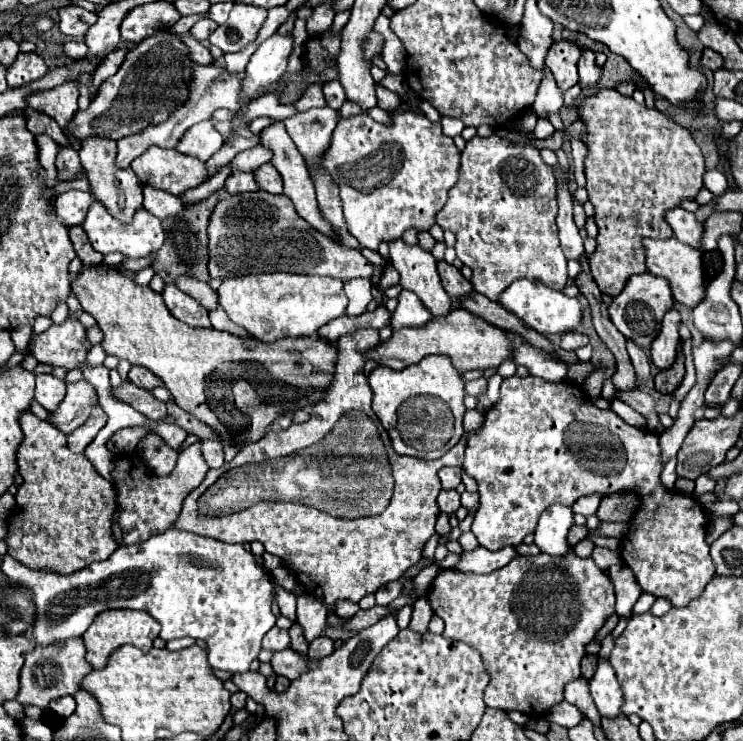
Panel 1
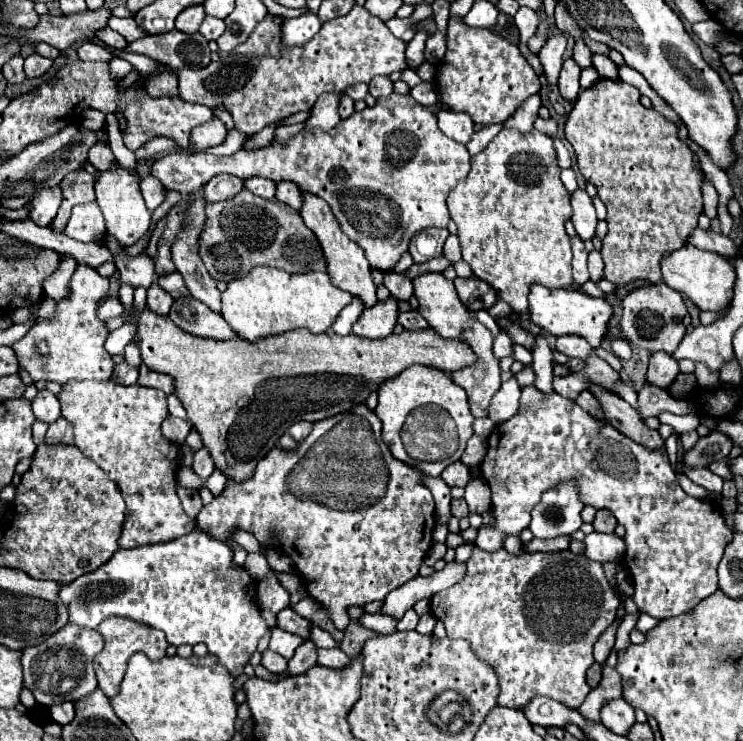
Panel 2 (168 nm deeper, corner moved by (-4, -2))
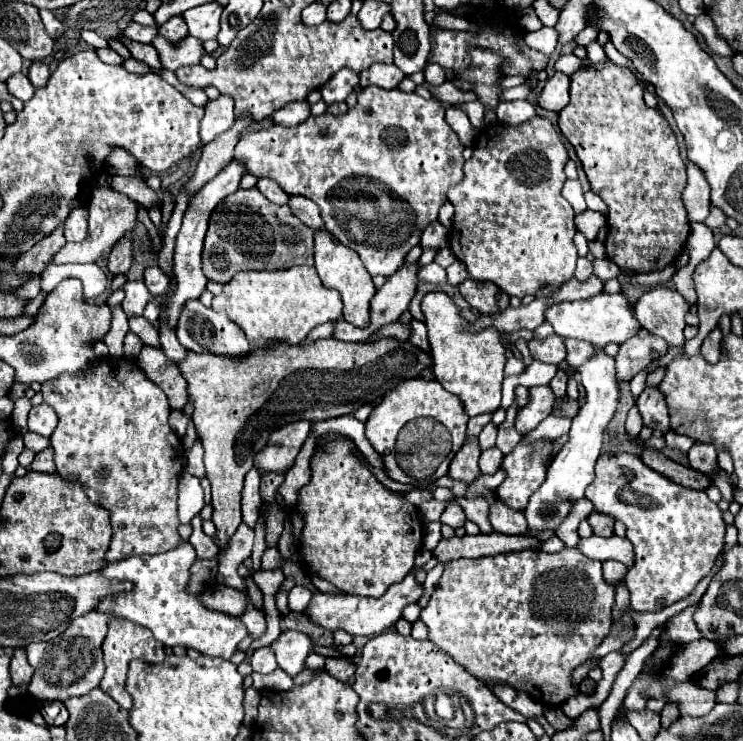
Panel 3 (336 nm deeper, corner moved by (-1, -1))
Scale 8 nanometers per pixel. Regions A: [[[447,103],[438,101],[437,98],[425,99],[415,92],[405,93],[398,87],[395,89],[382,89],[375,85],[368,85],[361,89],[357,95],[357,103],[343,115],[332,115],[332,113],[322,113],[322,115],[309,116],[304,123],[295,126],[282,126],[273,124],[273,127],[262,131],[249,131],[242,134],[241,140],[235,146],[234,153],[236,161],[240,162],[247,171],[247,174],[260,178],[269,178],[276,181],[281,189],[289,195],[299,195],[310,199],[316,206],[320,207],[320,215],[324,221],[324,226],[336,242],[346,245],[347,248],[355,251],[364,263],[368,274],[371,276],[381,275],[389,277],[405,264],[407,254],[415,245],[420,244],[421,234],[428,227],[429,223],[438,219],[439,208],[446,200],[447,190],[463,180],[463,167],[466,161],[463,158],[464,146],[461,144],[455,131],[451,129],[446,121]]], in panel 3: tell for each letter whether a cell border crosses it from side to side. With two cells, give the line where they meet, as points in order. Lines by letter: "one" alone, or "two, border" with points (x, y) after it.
A: one

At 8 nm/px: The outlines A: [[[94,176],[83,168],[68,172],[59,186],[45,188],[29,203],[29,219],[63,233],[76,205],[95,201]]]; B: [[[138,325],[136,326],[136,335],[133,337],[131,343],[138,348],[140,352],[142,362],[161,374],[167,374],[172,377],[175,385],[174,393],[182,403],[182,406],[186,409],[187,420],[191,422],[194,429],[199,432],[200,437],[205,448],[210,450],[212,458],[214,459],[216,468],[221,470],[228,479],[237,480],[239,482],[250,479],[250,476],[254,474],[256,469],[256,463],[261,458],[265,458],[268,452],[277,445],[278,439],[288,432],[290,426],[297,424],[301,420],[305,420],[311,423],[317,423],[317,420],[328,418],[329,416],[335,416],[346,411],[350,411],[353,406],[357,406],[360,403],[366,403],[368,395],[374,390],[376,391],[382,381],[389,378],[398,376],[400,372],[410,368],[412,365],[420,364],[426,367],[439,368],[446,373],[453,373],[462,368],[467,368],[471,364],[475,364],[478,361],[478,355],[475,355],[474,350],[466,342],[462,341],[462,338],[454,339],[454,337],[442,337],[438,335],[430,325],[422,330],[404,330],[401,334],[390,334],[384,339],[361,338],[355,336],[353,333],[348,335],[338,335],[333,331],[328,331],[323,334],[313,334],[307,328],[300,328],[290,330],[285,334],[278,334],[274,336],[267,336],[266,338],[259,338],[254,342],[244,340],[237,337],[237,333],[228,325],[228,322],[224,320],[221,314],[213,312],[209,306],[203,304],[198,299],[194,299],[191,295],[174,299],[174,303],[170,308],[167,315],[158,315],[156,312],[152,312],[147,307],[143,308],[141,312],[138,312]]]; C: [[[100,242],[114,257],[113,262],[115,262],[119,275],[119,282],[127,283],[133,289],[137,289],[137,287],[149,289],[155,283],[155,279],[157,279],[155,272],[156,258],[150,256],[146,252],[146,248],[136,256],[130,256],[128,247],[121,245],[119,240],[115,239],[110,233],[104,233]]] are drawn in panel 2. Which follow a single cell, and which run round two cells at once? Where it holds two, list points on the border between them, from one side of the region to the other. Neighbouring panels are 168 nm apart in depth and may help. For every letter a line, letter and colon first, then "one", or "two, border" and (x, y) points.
A: two, border (59, 186), (61, 202), (50, 225)
B: two, border (167, 314), (178, 326), (193, 335), (214, 339), (236, 337)
C: one

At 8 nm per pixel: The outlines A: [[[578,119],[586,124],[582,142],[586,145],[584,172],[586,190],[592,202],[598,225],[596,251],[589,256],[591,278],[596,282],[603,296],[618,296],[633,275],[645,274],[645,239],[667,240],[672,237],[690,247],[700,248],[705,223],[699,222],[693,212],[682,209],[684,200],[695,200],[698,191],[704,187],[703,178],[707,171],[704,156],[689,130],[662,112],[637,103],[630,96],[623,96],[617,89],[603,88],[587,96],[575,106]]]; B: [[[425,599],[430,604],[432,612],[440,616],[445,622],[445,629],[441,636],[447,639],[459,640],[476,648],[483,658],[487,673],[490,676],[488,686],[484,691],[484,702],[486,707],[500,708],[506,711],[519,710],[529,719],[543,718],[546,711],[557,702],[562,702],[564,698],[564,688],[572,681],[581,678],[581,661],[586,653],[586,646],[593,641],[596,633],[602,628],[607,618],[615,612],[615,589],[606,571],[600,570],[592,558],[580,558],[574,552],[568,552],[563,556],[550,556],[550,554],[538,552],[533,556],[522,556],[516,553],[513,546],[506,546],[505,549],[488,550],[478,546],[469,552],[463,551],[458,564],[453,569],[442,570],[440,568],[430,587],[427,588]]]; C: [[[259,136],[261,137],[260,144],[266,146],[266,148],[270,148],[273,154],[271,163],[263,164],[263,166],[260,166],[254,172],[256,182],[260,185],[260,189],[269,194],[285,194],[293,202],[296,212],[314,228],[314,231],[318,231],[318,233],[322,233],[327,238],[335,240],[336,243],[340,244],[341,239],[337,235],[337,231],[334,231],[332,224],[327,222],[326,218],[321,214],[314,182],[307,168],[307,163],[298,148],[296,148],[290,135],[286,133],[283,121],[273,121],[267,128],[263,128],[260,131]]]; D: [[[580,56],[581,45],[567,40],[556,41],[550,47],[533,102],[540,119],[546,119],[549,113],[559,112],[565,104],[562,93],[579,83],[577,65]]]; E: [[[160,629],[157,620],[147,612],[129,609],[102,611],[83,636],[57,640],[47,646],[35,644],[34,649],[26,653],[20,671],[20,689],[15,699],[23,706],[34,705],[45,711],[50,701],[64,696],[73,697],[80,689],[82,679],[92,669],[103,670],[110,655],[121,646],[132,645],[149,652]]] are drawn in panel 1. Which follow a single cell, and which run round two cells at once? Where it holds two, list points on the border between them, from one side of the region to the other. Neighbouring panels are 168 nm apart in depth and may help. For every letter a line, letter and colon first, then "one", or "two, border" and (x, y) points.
A: two, border (680, 207), (672, 208), (665, 215), (674, 236)
B: two, border (518, 555), (503, 566), (488, 573), (472, 573), (452, 569)
C: two, border (271, 162), (271, 165), (282, 179), (283, 193)
D: two, border (545, 67), (549, 70), (555, 84), (562, 92)
E: two, border (81, 636), (86, 648), (85, 660), (93, 668)

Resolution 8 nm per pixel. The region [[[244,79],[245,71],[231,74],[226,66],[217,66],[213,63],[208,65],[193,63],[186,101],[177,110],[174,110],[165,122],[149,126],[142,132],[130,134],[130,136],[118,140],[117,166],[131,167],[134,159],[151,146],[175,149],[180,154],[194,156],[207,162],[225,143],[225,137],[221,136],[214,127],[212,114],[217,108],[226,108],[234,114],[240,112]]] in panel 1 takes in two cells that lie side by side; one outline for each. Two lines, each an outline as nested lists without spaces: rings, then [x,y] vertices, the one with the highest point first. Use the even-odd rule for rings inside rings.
[[[193,63],[186,101],[177,110],[174,110],[173,114],[170,114],[170,117],[165,122],[149,126],[149,128],[142,130],[142,132],[130,134],[130,136],[125,136],[125,138],[118,140],[117,166],[131,167],[134,159],[138,158],[151,146],[175,149],[186,130],[190,129],[193,124],[211,119],[214,110],[217,110],[217,108],[226,108],[234,114],[240,112],[244,79],[245,71],[231,74],[226,66],[217,66],[213,63],[208,65]]]
[[[209,119],[193,124],[186,130],[175,150],[207,162],[224,143],[225,137],[216,130],[213,119]]]

